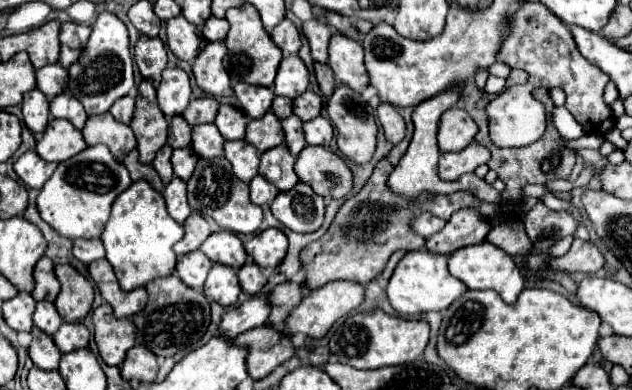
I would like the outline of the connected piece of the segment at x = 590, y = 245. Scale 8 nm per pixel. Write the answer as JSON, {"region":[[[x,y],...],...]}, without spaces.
{"region":[[[575,238],[569,252],[561,258],[551,258],[551,268],[563,270],[563,272],[585,272],[595,274],[605,264],[605,256],[591,240]]]}

